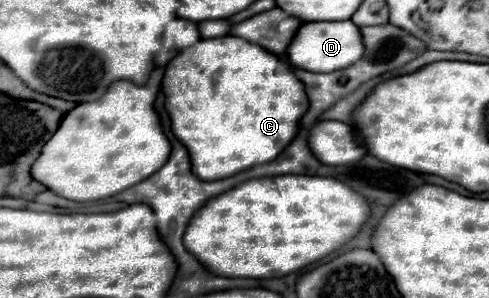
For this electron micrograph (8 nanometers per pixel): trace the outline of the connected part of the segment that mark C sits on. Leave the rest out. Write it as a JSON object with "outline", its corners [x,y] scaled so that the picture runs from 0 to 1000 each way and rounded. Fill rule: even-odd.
{"outline":[[[446,124],[446,131],[409,131],[401,151],[384,158],[384,164],[372,164],[344,218],[339,218],[339,238],[335,238],[335,265],[331,265],[331,305],[339,319],[339,339],[335,339],[335,359],[348,386],[348,406],[352,406],[352,446],[360,453],[360,466],[384,500],[384,520],[393,527],[393,581],[417,607],[434,607],[434,601],[458,601],[458,594],[470,594],[487,574],[499,574],[499,567],[511,567],[519,554],[536,554],[536,547],[552,547],[569,527],[569,513],[601,466],[605,453],[605,433],[609,433],[609,406],[613,406],[613,386],[626,379],[630,366],[630,326],[622,326],[622,285],[613,285],[613,265],[601,258],[601,245],[589,232],[585,211],[577,211],[560,178],[548,178],[544,164],[536,164],[532,151],[519,151],[519,144],[507,144],[491,124]]]}

